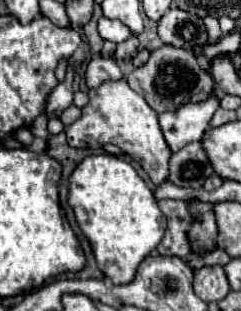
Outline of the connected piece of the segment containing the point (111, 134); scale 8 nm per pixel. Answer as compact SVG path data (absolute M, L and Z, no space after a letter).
M126 80L104 82L102 86L92 88L88 96L90 102L82 108L82 116L74 124L64 128L64 132L68 134L68 144L88 150L98 150L102 144L114 144L130 158L134 158L156 186L168 182L168 162L172 158L172 150L164 142L158 114L148 106L148 102L144 102L144 98L136 94L126 84Z

